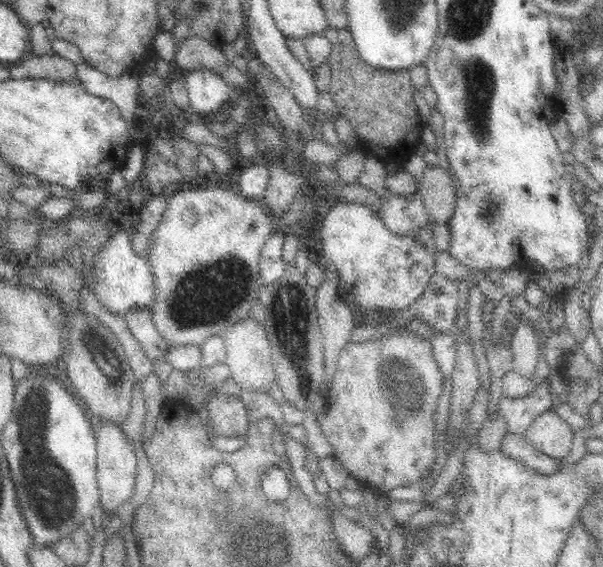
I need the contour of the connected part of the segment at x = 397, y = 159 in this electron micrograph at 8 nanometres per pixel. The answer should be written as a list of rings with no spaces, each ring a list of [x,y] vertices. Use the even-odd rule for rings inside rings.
[[[328,27],[325,29],[325,35],[331,41],[329,61],[332,69],[331,84],[328,85],[327,93],[335,105],[336,116],[348,121],[354,130],[362,131],[362,135],[357,135],[357,141],[365,154],[375,155],[380,162],[394,161],[398,165],[403,165],[406,162],[406,155],[415,151],[414,147],[420,141],[420,129],[423,126],[419,111],[412,100],[409,70],[390,71],[372,68],[358,56],[352,37],[346,28],[335,30]]]

